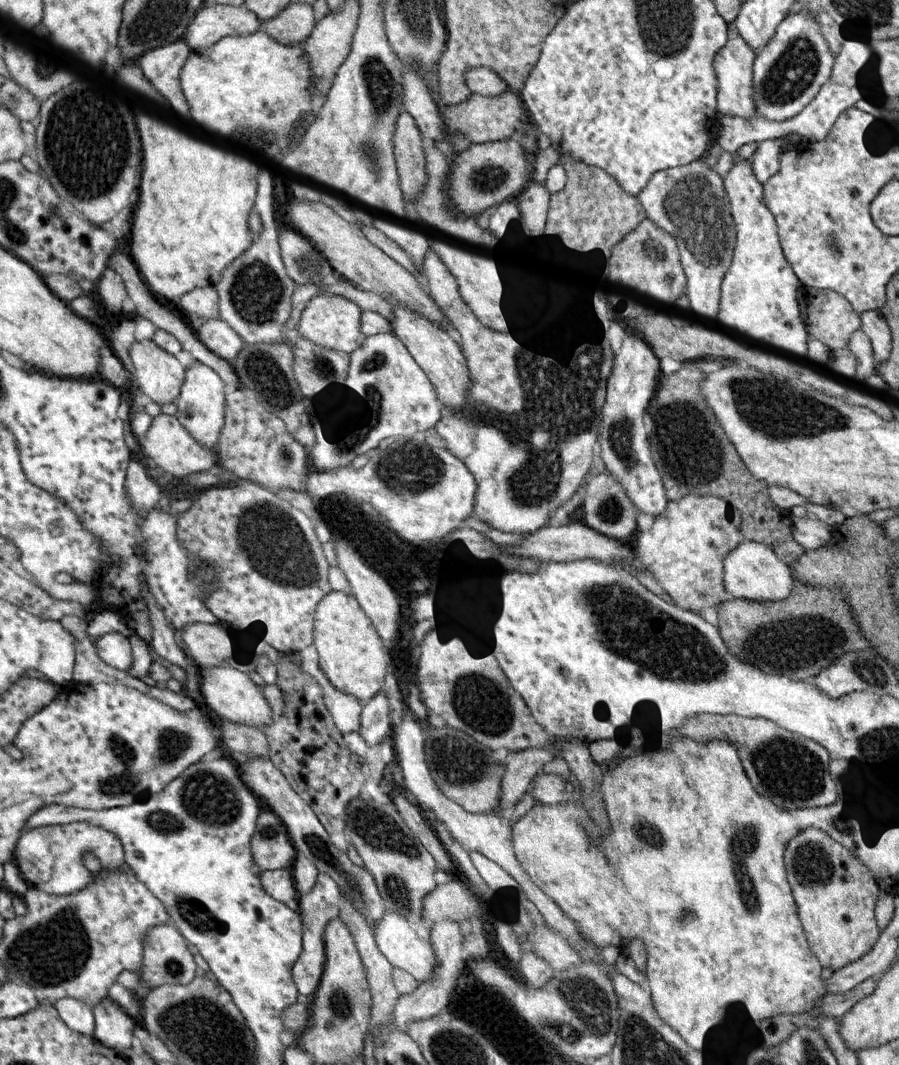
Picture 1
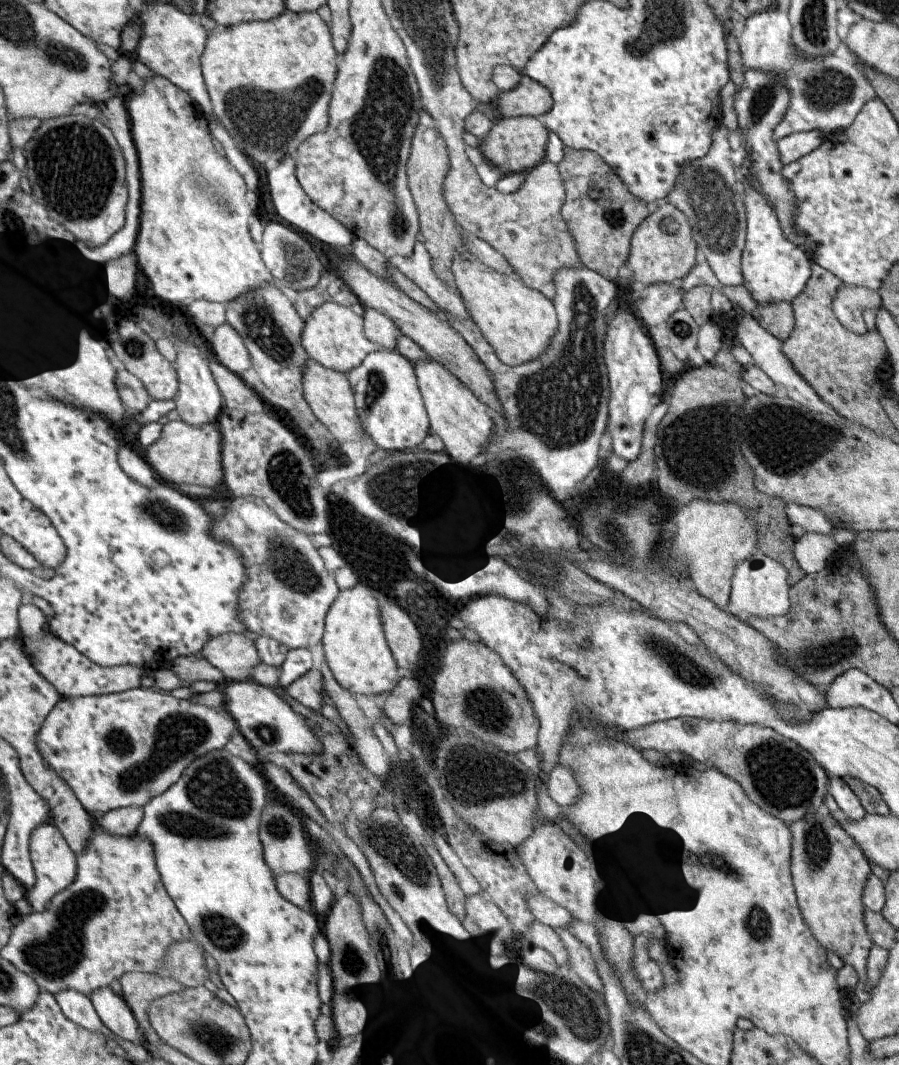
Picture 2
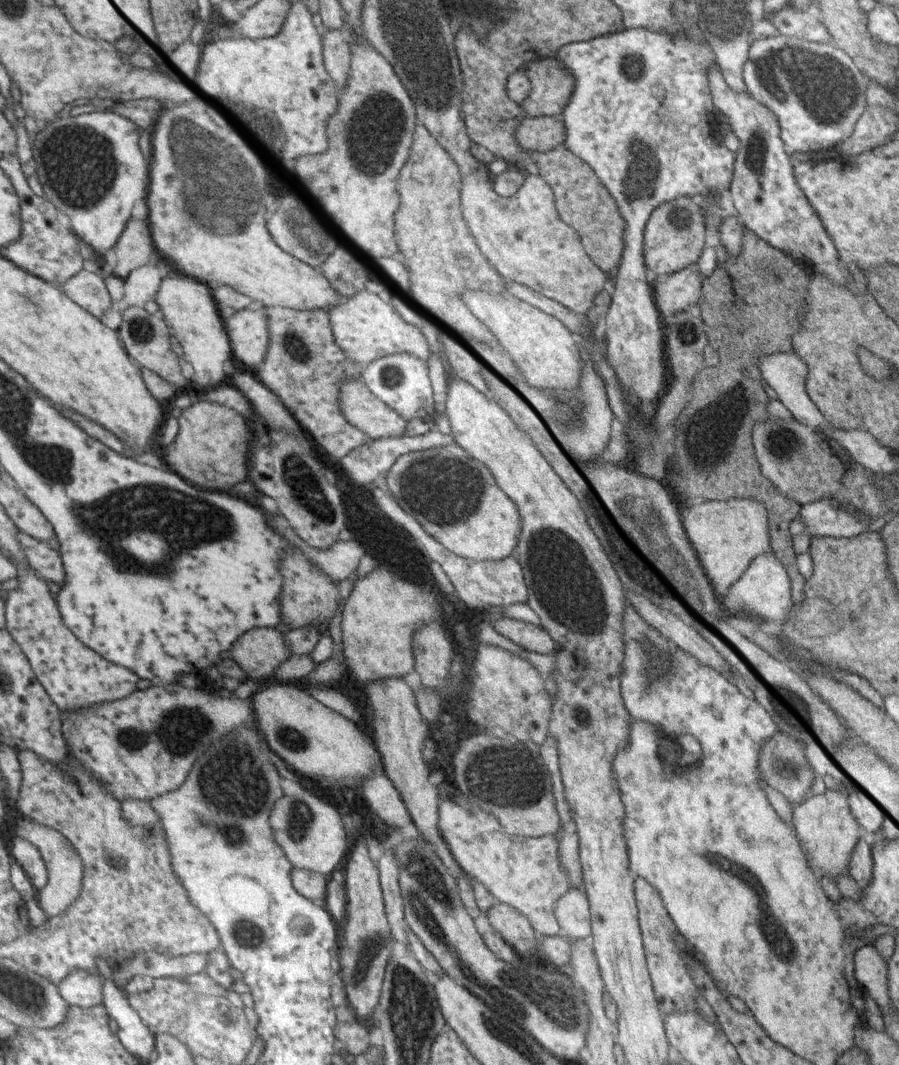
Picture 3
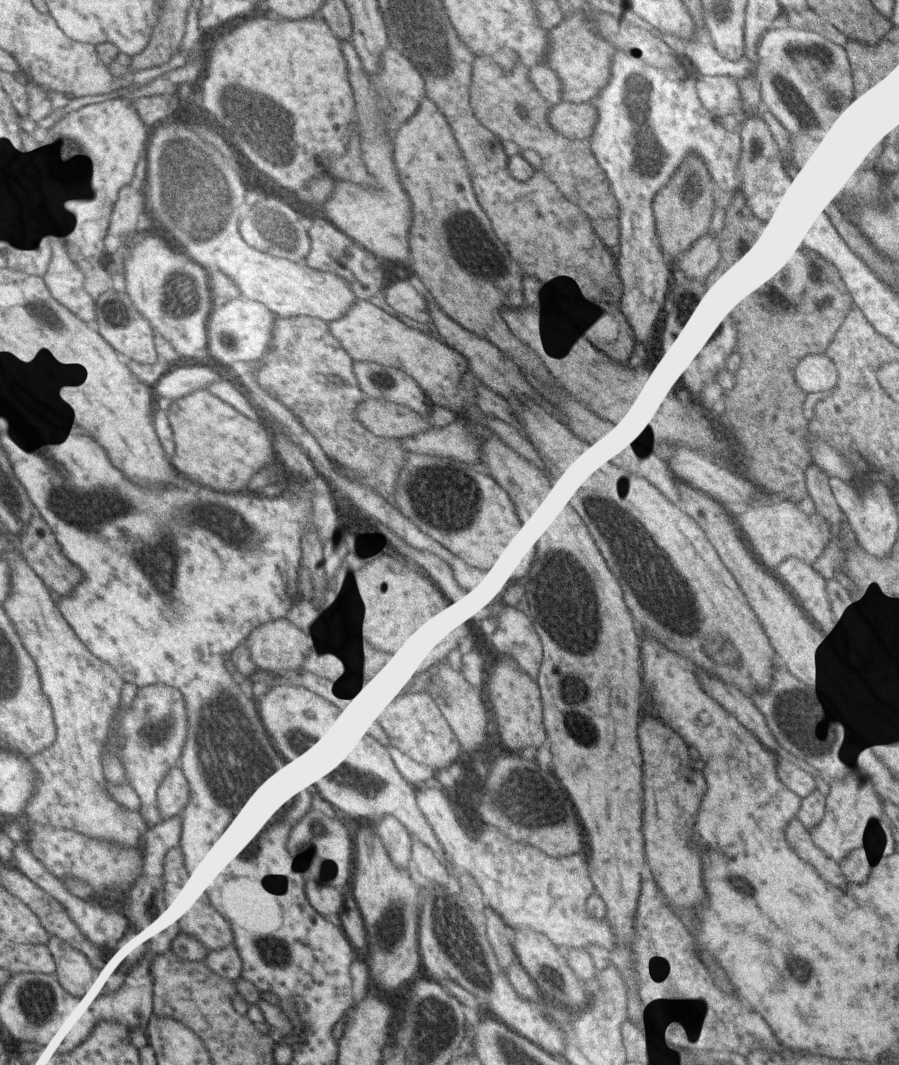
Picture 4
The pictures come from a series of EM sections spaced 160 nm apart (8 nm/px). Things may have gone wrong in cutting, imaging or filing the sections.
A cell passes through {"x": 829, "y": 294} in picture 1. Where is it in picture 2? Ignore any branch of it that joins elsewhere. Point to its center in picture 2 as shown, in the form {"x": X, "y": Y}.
{"x": 850, "y": 301}

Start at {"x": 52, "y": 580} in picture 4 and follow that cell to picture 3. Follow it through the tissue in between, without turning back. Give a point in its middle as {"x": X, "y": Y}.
{"x": 45, "y": 558}

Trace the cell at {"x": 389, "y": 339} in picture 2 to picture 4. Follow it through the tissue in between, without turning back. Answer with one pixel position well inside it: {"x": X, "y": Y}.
{"x": 401, "y": 297}

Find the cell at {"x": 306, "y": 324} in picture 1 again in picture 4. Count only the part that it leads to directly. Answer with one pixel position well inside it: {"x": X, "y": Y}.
{"x": 367, "y": 334}

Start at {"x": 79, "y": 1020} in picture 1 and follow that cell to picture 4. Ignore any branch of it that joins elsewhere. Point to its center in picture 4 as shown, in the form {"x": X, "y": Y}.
{"x": 79, "y": 976}

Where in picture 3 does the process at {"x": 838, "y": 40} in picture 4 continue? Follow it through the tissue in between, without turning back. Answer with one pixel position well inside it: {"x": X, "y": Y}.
{"x": 799, "y": 26}

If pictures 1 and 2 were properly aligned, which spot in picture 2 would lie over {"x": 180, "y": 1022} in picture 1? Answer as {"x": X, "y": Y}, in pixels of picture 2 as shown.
{"x": 179, "y": 1024}

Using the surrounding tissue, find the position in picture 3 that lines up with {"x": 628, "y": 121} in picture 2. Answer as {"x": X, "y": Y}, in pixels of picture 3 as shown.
{"x": 624, "y": 125}

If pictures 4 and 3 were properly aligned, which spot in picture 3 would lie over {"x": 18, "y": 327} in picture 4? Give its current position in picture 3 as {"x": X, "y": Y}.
{"x": 39, "y": 338}

